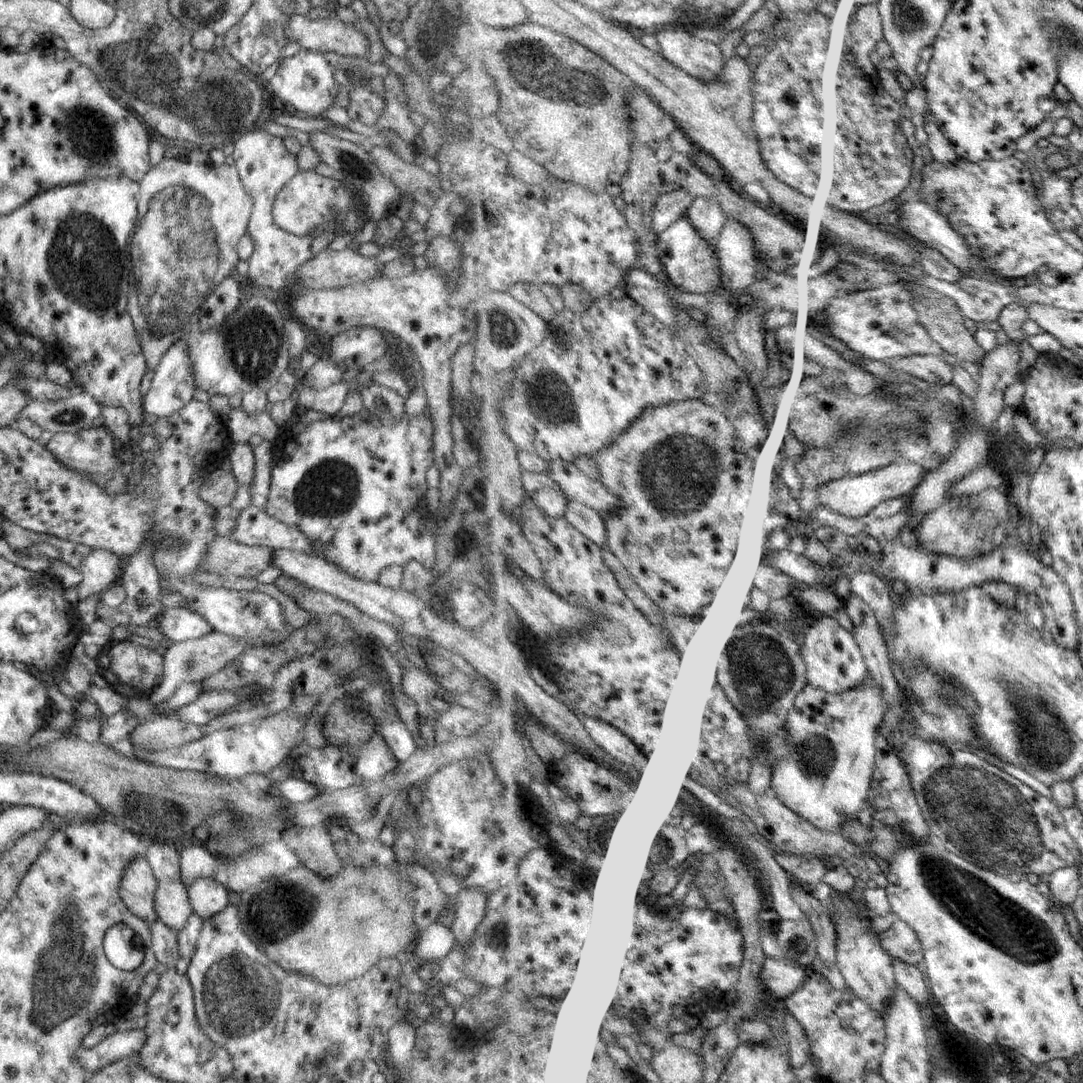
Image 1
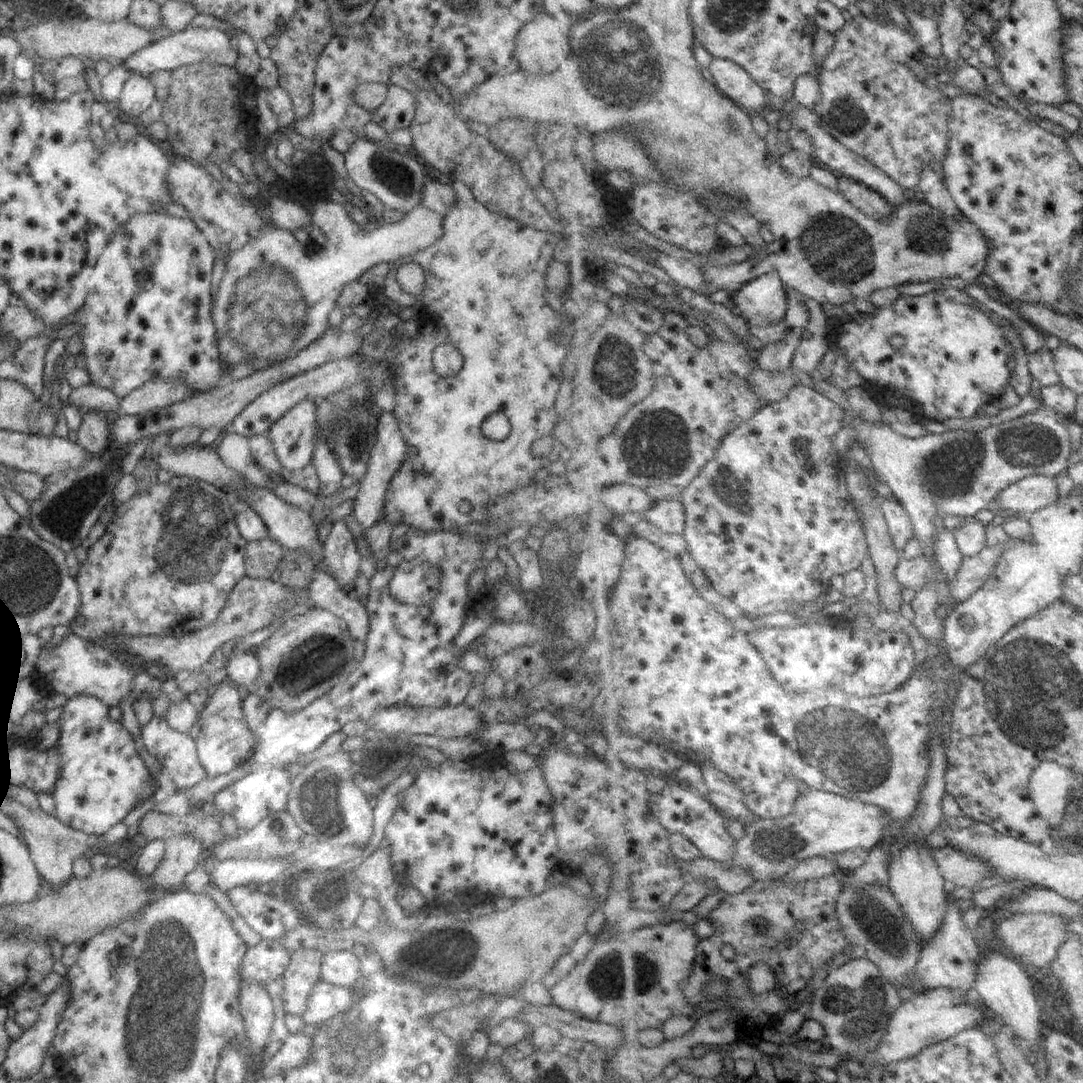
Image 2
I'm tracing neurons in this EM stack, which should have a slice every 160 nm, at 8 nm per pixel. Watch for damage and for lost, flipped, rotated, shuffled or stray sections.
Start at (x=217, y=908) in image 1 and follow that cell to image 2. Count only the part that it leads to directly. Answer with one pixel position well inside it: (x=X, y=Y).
(x=342, y=968)

